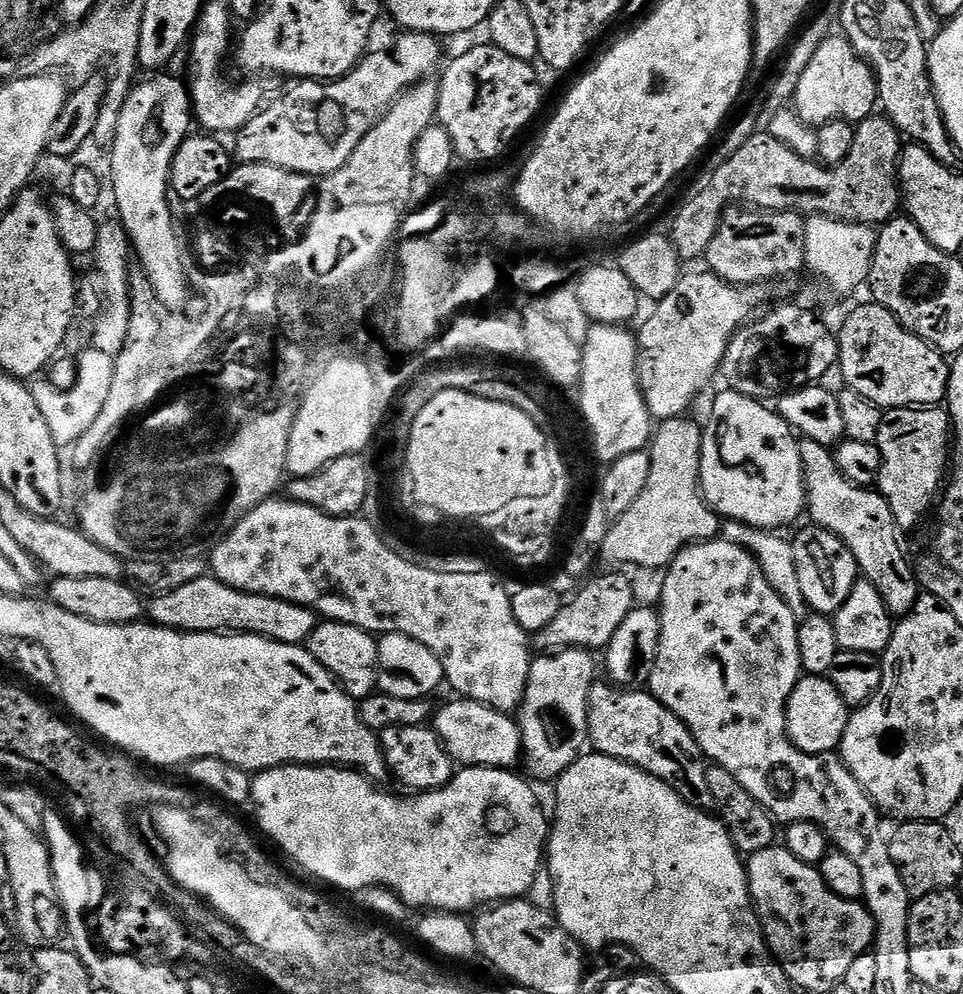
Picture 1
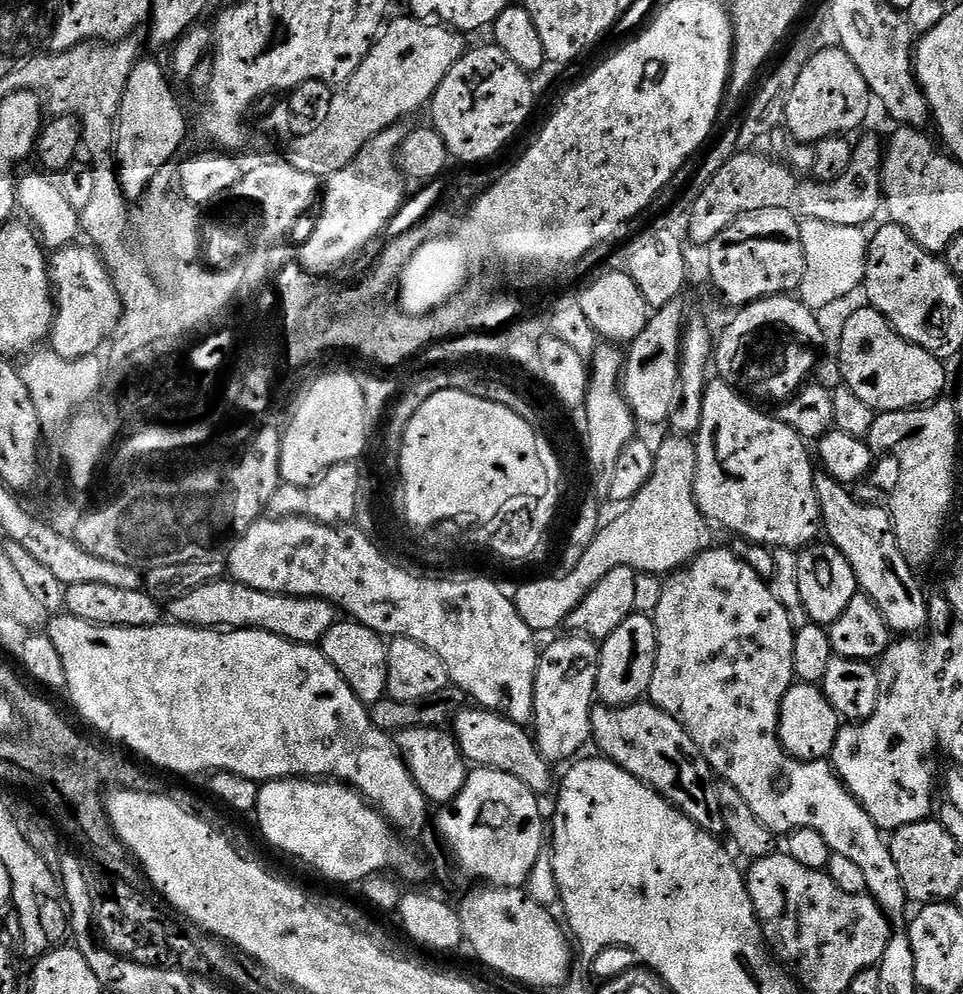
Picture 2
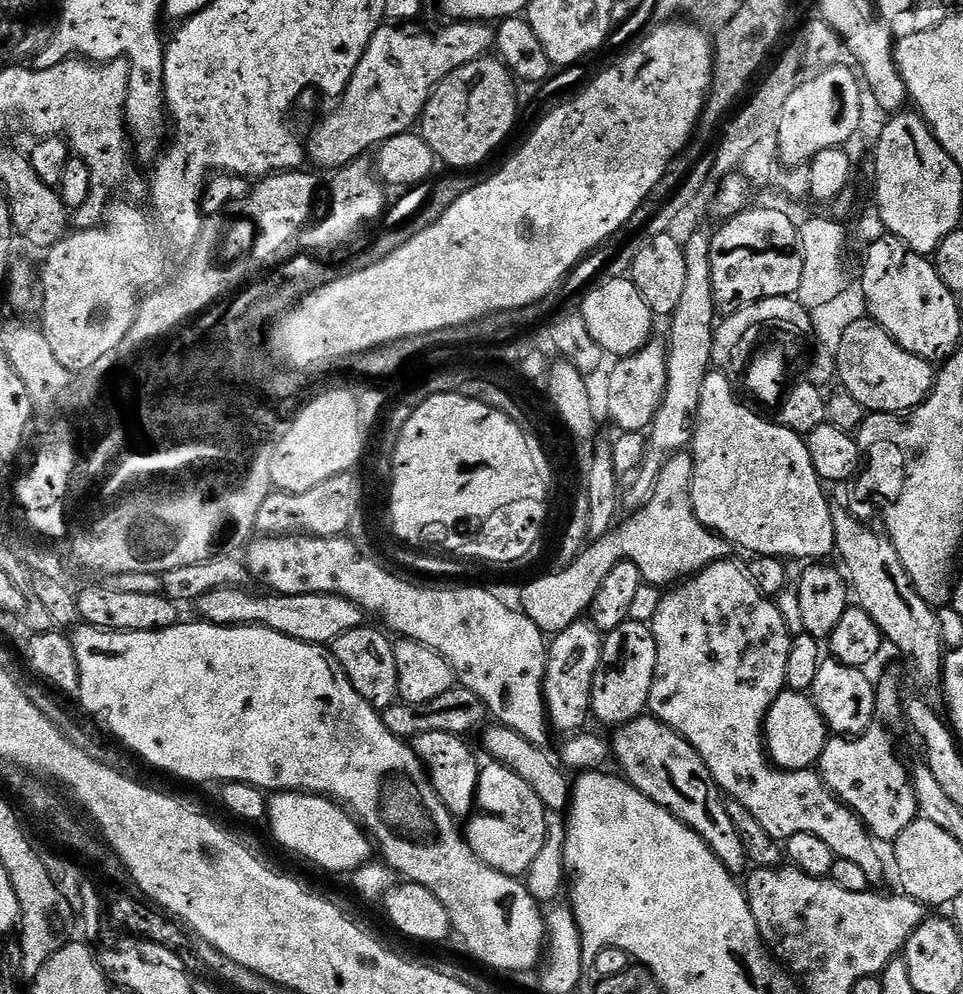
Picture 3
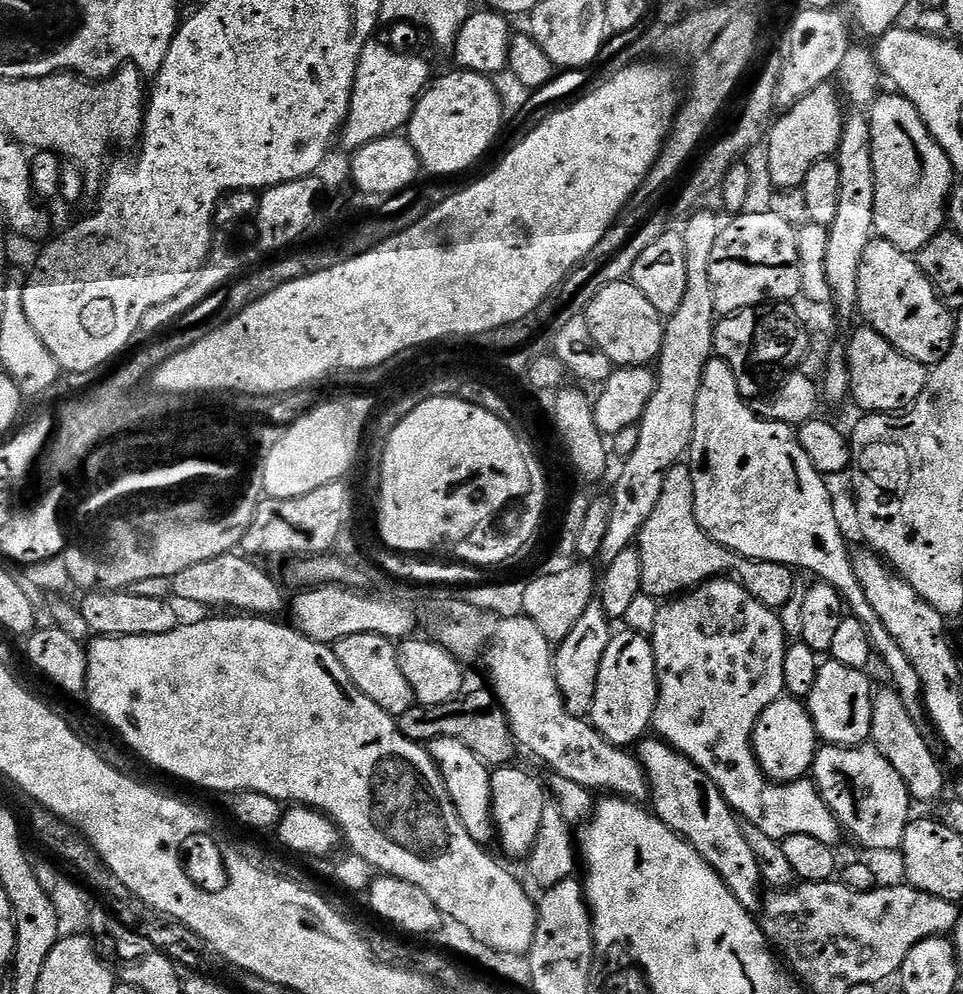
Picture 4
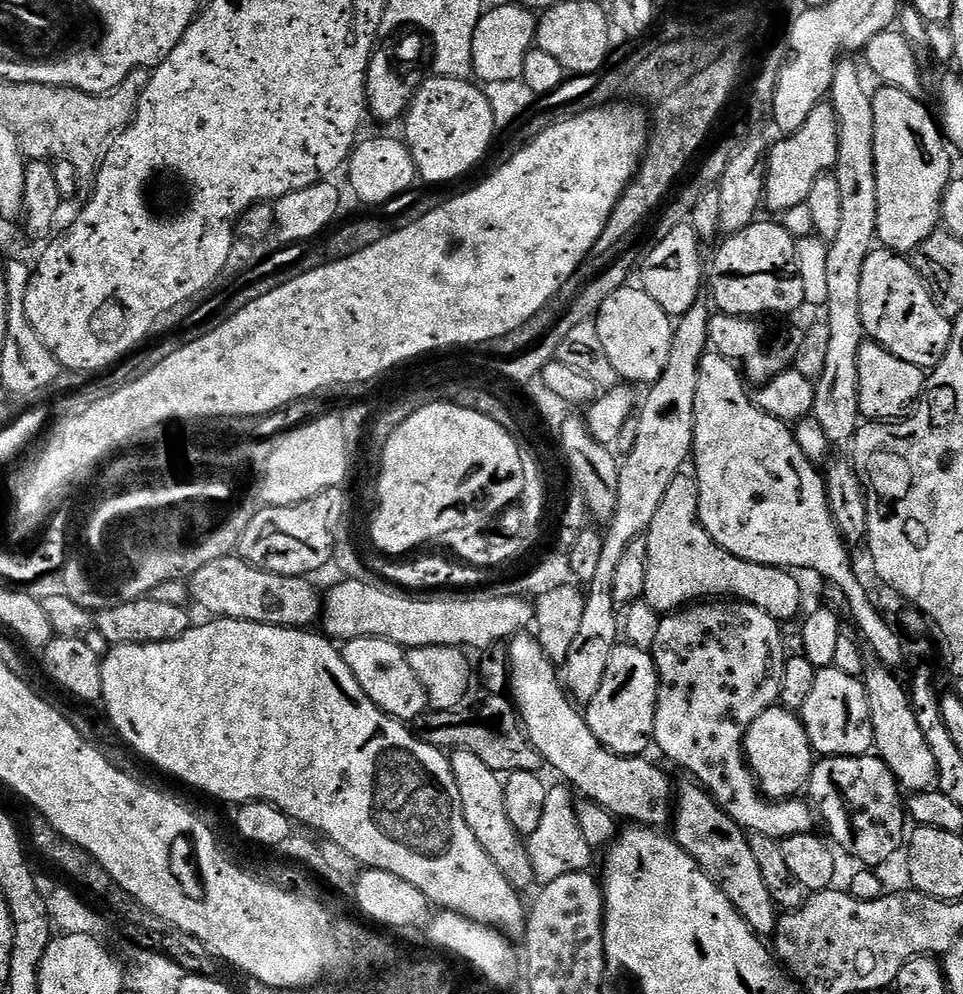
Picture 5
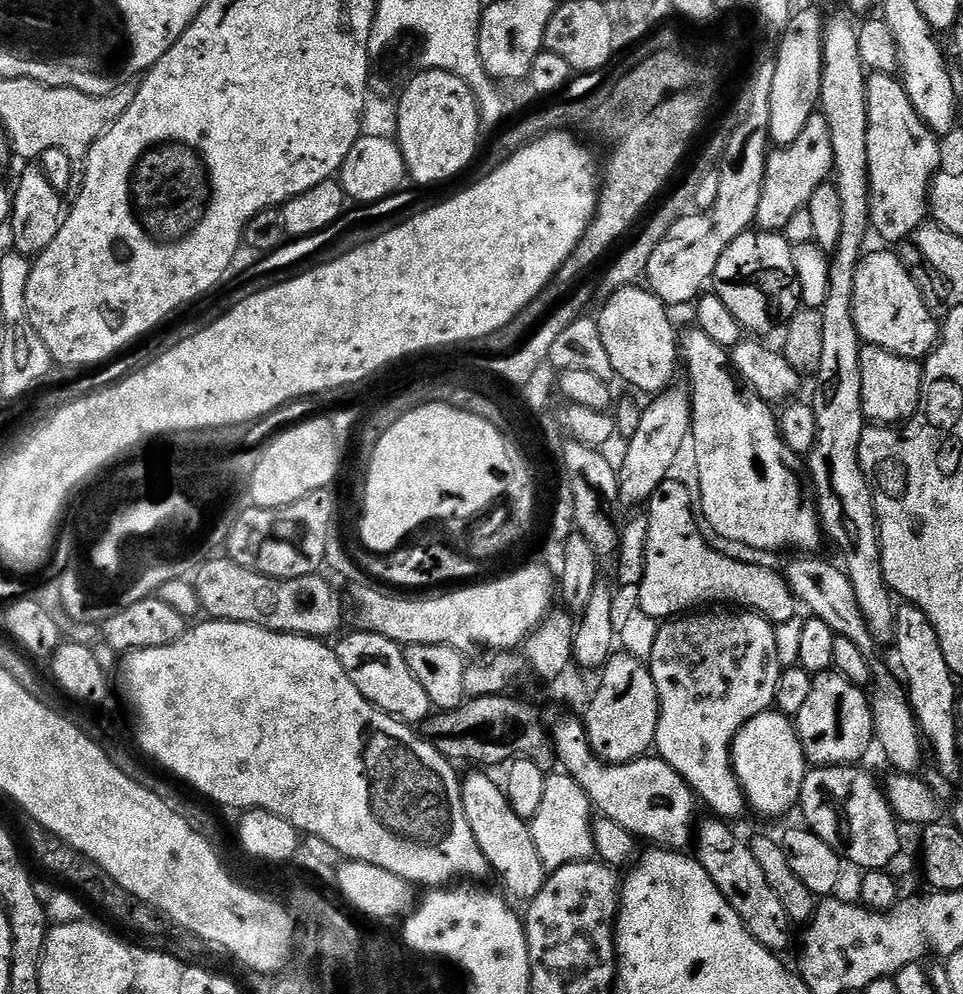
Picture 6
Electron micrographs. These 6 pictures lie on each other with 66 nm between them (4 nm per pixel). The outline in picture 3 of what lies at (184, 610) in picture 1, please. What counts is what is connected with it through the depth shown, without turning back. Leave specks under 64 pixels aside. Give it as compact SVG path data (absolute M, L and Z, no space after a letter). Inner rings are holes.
M219 588L210 594L202 594L194 602L200 611L199 619L205 624L217 624L227 628L269 628L278 634L286 634L298 642L307 644L331 645L332 641L365 623L366 614L354 602L334 594L264 594L255 596L243 588Z

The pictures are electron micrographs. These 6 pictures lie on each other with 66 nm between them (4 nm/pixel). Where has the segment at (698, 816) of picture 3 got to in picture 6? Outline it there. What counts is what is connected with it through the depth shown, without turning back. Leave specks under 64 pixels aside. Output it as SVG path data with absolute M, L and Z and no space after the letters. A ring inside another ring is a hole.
M720 818L707 819L701 819L694 832L696 859L700 861L706 874L710 874L722 898L730 902L734 914L742 918L748 933L772 952L783 953L783 948L788 944L790 921L786 910L782 910L782 902L778 902L778 894L770 890L770 882L766 882L766 874L762 874L762 866L758 866L751 847L736 837L733 825Z

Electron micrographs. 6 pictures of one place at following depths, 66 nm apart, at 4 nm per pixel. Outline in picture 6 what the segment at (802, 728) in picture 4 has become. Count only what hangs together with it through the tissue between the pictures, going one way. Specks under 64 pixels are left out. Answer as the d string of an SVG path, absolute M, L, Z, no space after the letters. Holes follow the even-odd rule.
M777 710L759 712L738 730L732 743L732 769L744 792L747 807L760 816L784 816L800 803L802 782L810 765L802 750L796 725Z

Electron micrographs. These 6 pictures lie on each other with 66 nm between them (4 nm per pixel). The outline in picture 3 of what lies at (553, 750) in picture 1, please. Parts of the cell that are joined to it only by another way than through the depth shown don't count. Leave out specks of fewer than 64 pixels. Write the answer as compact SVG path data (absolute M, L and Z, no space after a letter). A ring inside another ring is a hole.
M581 618L566 630L555 633L548 645L548 661L544 675L544 703L548 706L551 727L564 734L576 734L592 711L592 687L602 658L604 636L595 624Z

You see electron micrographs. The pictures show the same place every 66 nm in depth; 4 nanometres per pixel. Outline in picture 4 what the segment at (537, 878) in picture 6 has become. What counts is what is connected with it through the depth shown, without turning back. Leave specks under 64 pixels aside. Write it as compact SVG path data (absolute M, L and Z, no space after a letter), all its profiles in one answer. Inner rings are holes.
M438 738L431 741L432 760L440 768L442 778L446 782L446 790L454 802L454 810L458 810L458 818L462 818L462 826L474 838L474 842L485 846L497 839L496 825L492 823L492 772L489 765L480 759L466 742L458 742L458 738Z

